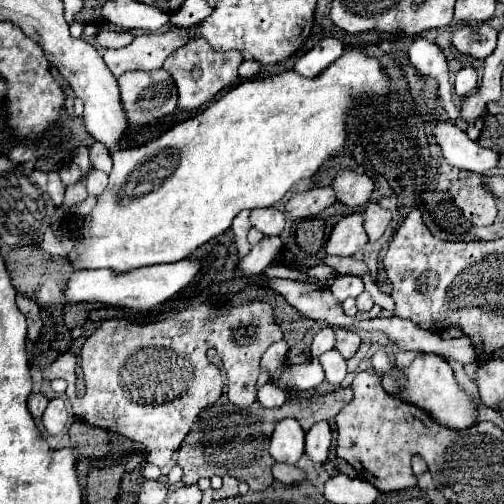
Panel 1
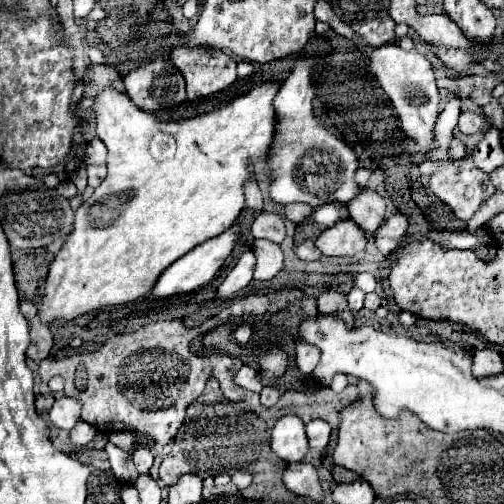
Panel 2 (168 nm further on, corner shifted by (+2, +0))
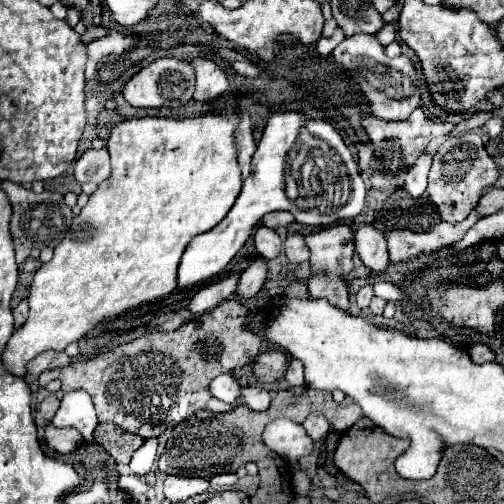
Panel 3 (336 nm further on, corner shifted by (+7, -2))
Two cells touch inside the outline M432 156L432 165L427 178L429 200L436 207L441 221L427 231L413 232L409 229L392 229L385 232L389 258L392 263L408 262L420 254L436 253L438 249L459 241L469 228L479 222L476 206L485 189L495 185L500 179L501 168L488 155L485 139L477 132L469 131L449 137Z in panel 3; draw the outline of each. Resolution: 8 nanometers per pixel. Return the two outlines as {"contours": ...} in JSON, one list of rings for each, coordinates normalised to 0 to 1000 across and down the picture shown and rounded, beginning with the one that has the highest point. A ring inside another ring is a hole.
{"contours":[[[[944,260],[891,272],[863,298],[847,353],[851,397],[873,425],[875,438],[909,444],[944,415],[958,379],[966,371],[978,371],[982,359],[992,355],[994,333],[986,329],[982,315],[968,308],[962,276]]],[[[938,415],[929,433],[909,444],[873,438],[837,460],[772,456],[764,460],[772,512],[778,522],[810,520],[833,504],[865,502],[865,496],[911,478],[944,440],[950,440],[950,419]]]]}

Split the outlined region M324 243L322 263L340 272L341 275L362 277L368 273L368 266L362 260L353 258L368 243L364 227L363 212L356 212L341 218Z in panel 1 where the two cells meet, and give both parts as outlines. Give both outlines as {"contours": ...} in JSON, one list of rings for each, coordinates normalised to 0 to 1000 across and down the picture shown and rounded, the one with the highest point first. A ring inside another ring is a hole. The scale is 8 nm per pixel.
{"contours":[[[[720,421],[683,429],[663,448],[643,482],[641,498],[647,506],[700,510],[730,482]]],[[[643,504],[639,522],[651,524],[657,532],[675,540],[677,546],[696,546],[718,550],[722,542],[730,542],[730,528],[718,516],[700,510],[659,508]]]]}

